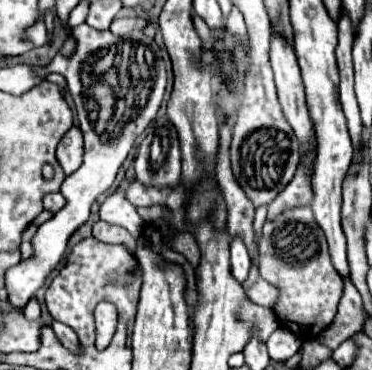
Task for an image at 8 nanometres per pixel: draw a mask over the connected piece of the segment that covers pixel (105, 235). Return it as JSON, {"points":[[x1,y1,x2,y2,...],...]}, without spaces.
{"points":[[99,220,93,226,93,236,104,243,123,244,131,252,135,252,137,249,137,239,133,238,125,228,109,224,109,222,103,222,103,220]]}

